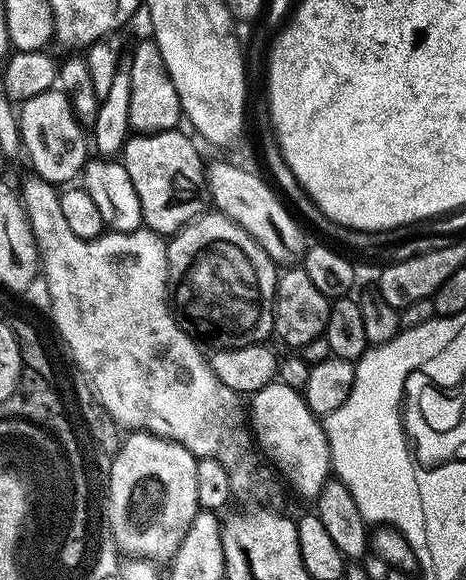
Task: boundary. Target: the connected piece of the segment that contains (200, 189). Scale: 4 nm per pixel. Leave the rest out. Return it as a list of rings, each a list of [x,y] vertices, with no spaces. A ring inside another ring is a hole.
[[[176,129],[154,133],[135,133],[124,143],[121,152],[123,168],[129,173],[129,181],[133,181],[133,189],[137,189],[137,201],[141,201],[145,227],[164,237],[170,237],[187,223],[192,223],[209,207],[205,162],[203,163],[202,157],[199,156],[198,149],[191,144],[192,136],[182,135],[181,132],[182,130]]]

